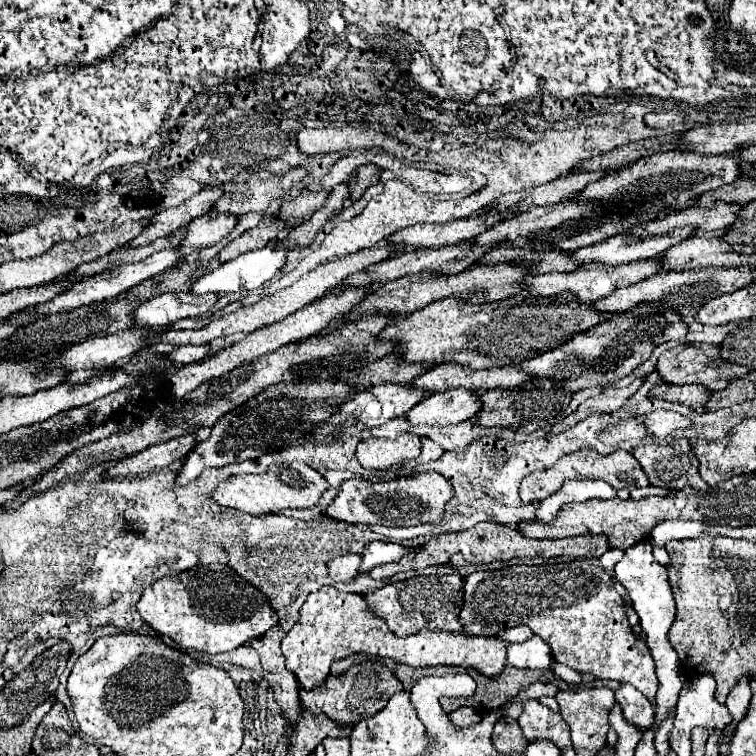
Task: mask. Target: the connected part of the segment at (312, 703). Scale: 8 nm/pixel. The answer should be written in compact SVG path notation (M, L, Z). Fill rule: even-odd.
M362 662L362 664L350 666L340 676L330 674L324 680L324 684L314 686L312 690L300 688L300 700L312 714L326 714L328 718L340 724L350 724L380 712L388 704L390 696L400 690L402 690L402 684L388 666L380 662Z

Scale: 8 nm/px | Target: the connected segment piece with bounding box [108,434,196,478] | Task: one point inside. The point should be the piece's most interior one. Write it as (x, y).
(160, 455)

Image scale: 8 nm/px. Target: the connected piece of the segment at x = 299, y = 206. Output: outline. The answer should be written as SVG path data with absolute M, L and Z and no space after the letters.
M302 190L296 198L284 200L280 208L280 218L288 226L300 226L302 222L310 220L312 214L323 206L326 196L328 196L326 190L318 190L318 192Z

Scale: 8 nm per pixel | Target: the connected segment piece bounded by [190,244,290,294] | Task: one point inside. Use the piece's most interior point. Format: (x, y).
(250, 270)

